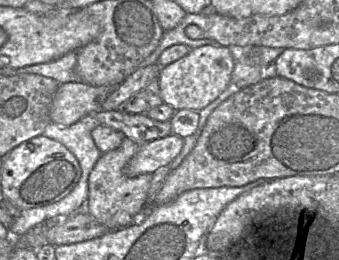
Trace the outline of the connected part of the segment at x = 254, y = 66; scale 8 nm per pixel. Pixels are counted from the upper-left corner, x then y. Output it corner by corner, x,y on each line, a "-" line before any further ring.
255,45
224,46
224,47
228,47
230,49
230,52
234,60
234,68
231,75
231,80
226,89
214,101
212,101
206,107
198,111
199,113
198,127
192,135
184,138
182,150
169,164
170,170
177,168
182,163
184,158
193,150
209,116
222,102
224,102
230,96
248,86
254,85
264,79
273,78
277,76
276,66
275,66
276,59
285,50
283,48
271,48
271,47
255,46

